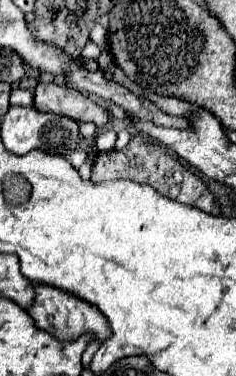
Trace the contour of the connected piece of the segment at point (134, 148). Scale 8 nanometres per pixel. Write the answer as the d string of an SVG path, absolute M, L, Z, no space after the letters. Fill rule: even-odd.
M135 135L129 145L121 151L111 149L105 153L99 153L95 157L93 163L93 173L91 173L91 181L101 183L107 179L129 179L129 181L137 181L137 183L145 183L151 185L163 196L177 200L185 205L195 205L197 203L197 193L195 193L195 181L201 181L193 171L189 171L187 167L183 167L181 161L177 161L175 157L171 157L167 153L165 147L149 141L143 135ZM181 177L187 177L185 181Z

